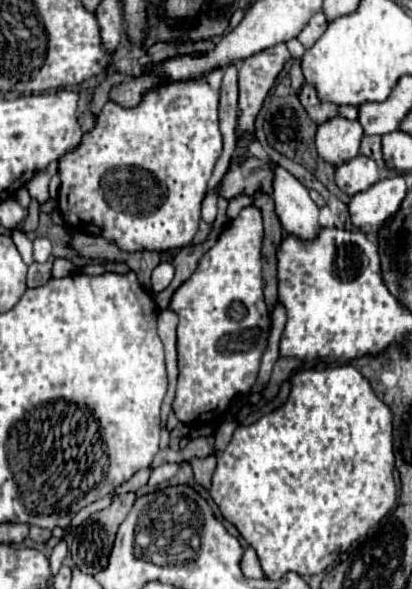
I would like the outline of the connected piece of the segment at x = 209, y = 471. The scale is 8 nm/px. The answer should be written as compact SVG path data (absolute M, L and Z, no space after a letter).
M209 455L205 459L197 459L197 457L191 459L191 467L195 471L195 481L205 489L211 487L211 477L213 477L213 471L215 471L215 463L217 463L217 459L213 455Z

